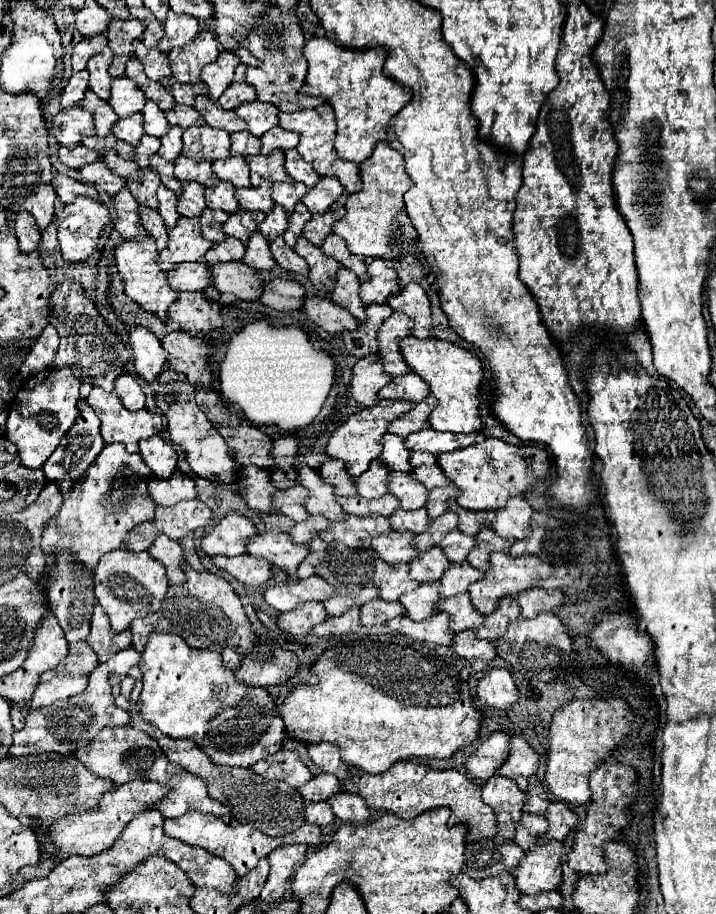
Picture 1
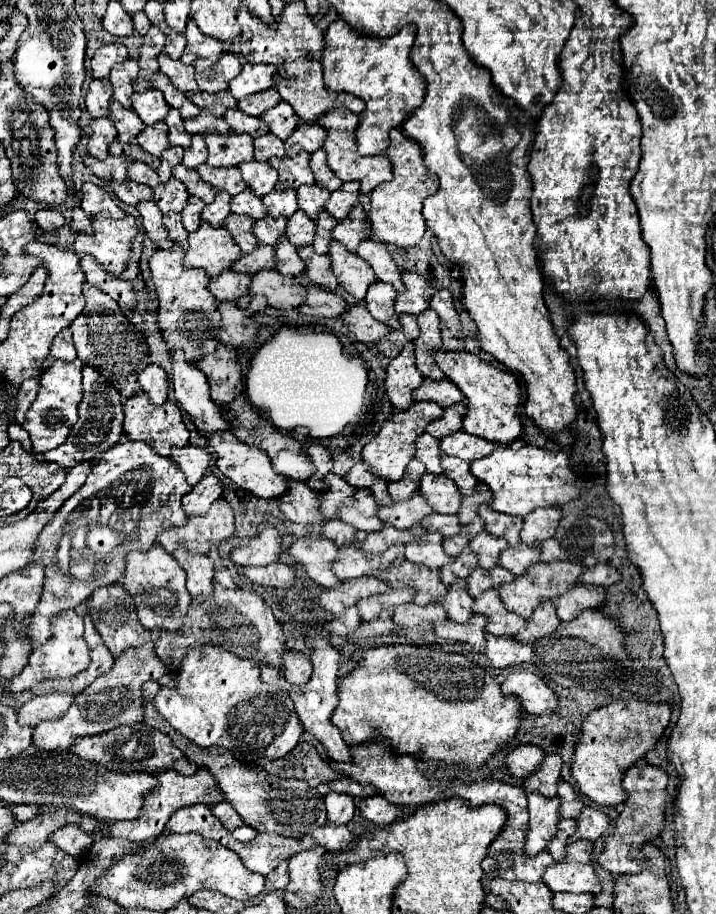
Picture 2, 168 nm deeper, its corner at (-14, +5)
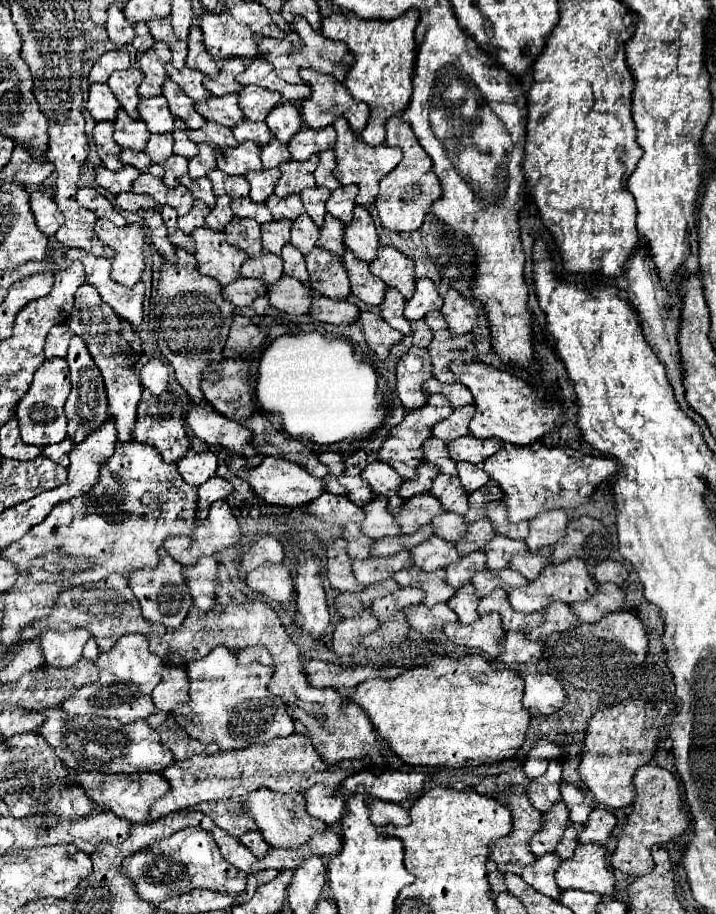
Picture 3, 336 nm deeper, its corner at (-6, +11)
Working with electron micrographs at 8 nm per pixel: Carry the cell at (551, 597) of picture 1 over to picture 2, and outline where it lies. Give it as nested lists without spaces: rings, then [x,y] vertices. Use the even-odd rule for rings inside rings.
[[[576,585],[568,593],[554,599],[554,607],[562,621],[572,621],[586,609],[598,609],[606,603],[606,589],[598,585]]]

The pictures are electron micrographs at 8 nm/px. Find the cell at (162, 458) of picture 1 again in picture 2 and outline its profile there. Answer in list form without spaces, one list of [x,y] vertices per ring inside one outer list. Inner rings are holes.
[[[182,447],[182,449],[172,449],[172,461],[186,473],[188,483],[196,485],[202,481],[202,477],[208,473],[210,467],[210,453],[206,453],[200,447]]]

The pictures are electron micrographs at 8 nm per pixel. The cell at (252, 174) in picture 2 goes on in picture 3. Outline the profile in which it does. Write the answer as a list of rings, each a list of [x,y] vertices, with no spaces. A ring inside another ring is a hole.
[[[258,169],[248,171],[246,179],[250,183],[250,199],[264,203],[270,193],[274,193],[274,183],[280,179],[280,169]]]

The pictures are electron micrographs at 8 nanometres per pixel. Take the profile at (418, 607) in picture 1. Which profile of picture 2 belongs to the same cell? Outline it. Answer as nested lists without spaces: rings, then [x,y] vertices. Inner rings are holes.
[[[456,581],[454,585],[450,585],[448,593],[438,603],[448,611],[448,617],[456,623],[466,623],[474,615],[474,599],[468,595],[466,581]]]

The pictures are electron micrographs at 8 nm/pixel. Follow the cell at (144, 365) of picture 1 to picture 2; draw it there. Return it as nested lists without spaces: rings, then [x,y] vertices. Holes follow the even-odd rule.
[[[182,351],[170,353],[170,359],[174,367],[172,387],[176,401],[190,415],[190,421],[196,425],[196,429],[206,437],[216,431],[230,431],[232,425],[224,419],[222,409],[210,399],[210,389],[204,373],[188,365]]]

